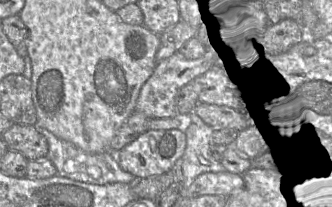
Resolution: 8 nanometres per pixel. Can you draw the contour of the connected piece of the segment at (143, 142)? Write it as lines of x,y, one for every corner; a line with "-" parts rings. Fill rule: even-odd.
148,130
116,153
122,170
137,179
157,176
172,170
186,149
182,130

